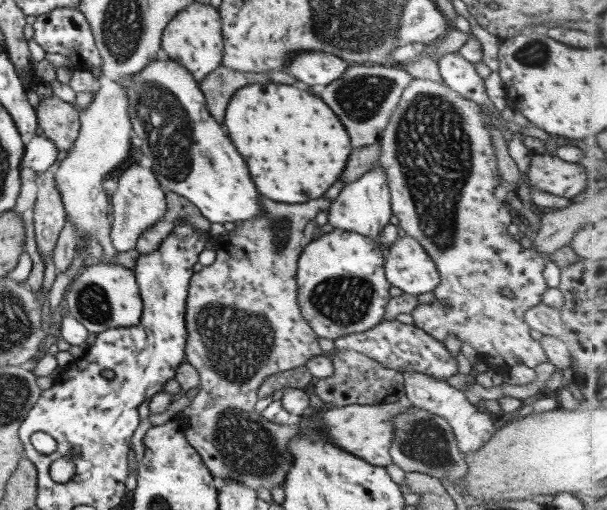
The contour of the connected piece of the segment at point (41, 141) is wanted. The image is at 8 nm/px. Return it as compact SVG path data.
M36 135L25 145L25 153L21 160L21 170L30 169L43 173L49 166L58 161L59 148L56 143L46 135Z

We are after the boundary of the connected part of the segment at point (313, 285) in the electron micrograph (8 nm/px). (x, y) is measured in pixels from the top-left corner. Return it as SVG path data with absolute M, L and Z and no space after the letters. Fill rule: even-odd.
M340 229L317 234L303 248L297 264L297 301L303 317L319 337L336 340L347 334L370 330L383 321L386 305L391 299L388 291L391 284L387 281L384 263L385 258L374 241Z

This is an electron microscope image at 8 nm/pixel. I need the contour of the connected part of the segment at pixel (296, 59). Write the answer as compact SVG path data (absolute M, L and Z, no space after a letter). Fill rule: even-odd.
M324 51L294 53L287 64L286 70L308 86L326 86L338 80L351 66L348 61Z

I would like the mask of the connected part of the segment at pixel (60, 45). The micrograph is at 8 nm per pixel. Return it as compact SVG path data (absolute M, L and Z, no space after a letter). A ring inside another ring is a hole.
M55 8L47 14L40 14L32 24L34 29L33 39L42 46L46 53L66 56L71 62L80 62L80 68L90 70L91 66L101 67L103 58L96 46L92 30L84 14L76 9Z

